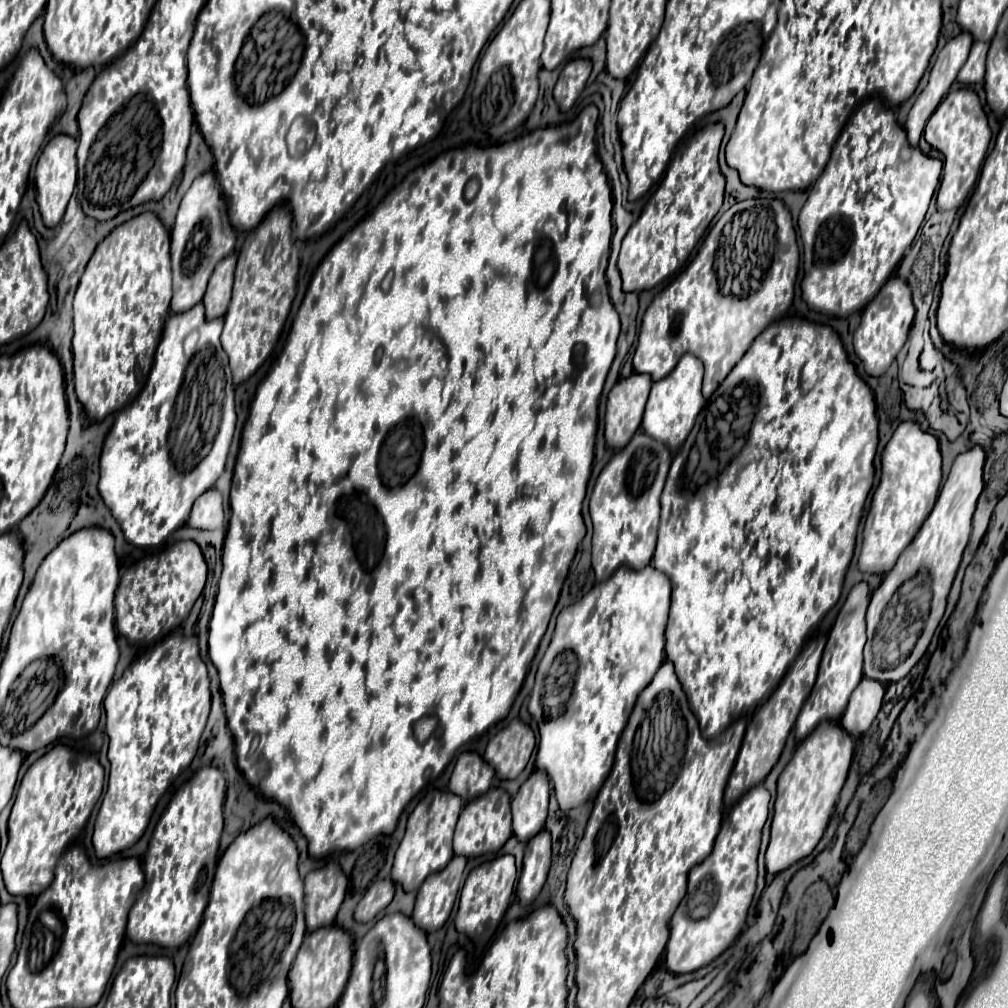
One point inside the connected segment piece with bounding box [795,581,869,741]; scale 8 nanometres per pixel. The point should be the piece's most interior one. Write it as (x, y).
(841, 668)

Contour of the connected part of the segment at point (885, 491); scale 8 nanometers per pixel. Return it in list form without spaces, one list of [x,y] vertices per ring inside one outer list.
[[[903,421],[893,431],[881,457],[881,481],[873,493],[871,509],[863,529],[859,569],[867,573],[887,573],[899,553],[911,543],[923,519],[931,513],[941,485],[941,453],[937,439],[915,421]]]

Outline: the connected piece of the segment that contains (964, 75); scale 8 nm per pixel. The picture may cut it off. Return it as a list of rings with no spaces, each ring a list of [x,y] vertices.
[[[973,41],[969,59],[965,61],[965,65],[961,67],[961,71],[959,71],[959,75],[957,75],[957,81],[959,81],[961,85],[971,85],[971,83],[979,83],[979,81],[983,81],[987,49],[989,49],[989,43]]]

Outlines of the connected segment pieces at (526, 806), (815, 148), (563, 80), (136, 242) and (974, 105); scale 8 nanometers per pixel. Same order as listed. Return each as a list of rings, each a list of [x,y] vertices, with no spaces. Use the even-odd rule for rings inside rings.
[[[535,769],[529,779],[519,787],[511,803],[513,813],[513,835],[527,843],[531,835],[537,835],[547,817],[549,805],[549,777],[545,771]]]
[[[779,15],[749,83],[733,137],[727,145],[727,163],[739,171],[745,185],[753,185],[763,191],[805,189],[821,175],[831,155],[831,147],[843,127],[823,119],[823,103],[815,103],[815,99],[811,99],[811,83],[803,83],[803,63],[807,63],[807,39],[803,39],[803,31],[799,31],[799,23],[795,23],[795,19],[783,19],[783,15]]]
[[[571,59],[563,65],[557,85],[553,89],[553,97],[561,111],[573,107],[575,99],[579,97],[579,93],[587,83],[589,73],[591,73],[591,59]]]
[[[141,213],[123,225],[115,227],[95,249],[85,273],[79,281],[73,299],[73,361],[75,361],[75,391],[87,415],[101,421],[105,415],[131,403],[143,389],[151,371],[155,347],[161,339],[165,317],[171,301],[171,263],[169,263],[169,229],[157,215]]]
[[[973,89],[949,91],[935,113],[929,117],[925,125],[925,139],[931,147],[943,153],[943,175],[937,191],[937,205],[939,209],[957,209],[973,189],[991,141],[987,115],[979,103],[977,93]]]

